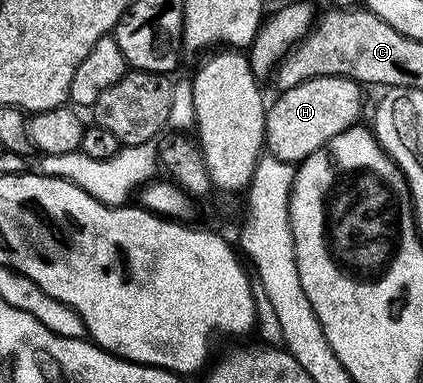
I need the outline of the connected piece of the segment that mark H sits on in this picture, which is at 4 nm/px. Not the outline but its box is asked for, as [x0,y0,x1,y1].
[265,76,364,166]

